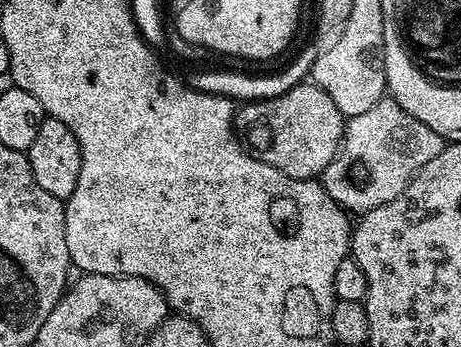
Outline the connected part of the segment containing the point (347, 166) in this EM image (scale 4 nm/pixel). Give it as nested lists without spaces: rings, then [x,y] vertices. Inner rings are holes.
[[[378,101],[346,118],[339,150],[321,174],[323,190],[348,214],[368,213],[373,207],[381,207],[381,203],[397,199],[421,167],[441,155],[444,144],[444,137],[437,135],[433,127],[421,123],[395,101]]]

